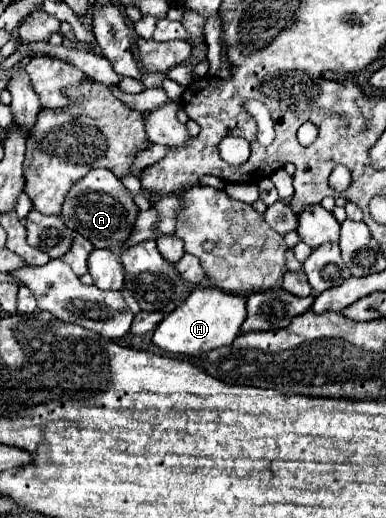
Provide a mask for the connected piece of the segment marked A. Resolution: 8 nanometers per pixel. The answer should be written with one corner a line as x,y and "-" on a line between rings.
92,169
78,183
74,183
62,203
62,213
60,213
68,229
78,231
86,239
90,239
94,247
112,251
122,249
122,243
132,231
136,215
138,207
132,201
132,193
108,169

